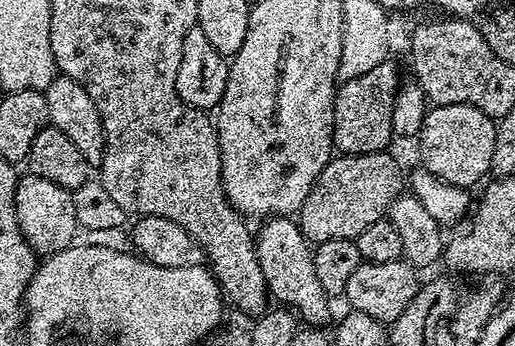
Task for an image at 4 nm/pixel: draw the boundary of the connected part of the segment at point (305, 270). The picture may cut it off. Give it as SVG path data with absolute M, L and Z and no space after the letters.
M270 217L263 223L266 224L256 231L254 248L260 261L260 273L264 273L269 298L279 299L283 308L293 309L303 324L326 325L322 323L330 319L331 300L324 285L320 285L316 278L314 252L306 236L302 234L301 226L290 217Z

